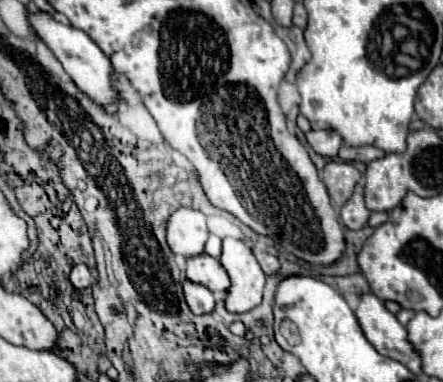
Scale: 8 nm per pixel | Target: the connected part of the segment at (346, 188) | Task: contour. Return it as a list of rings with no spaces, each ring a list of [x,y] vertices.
[[[329,161],[321,173],[321,179],[329,191],[333,207],[341,209],[341,205],[351,197],[353,187],[361,179],[361,173],[351,163]]]

